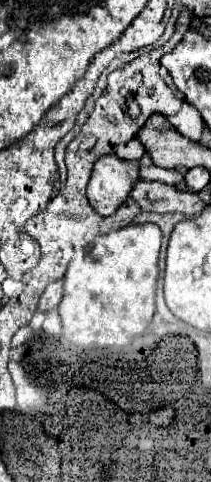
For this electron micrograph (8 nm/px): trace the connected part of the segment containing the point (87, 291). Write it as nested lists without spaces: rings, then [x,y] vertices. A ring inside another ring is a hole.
[[[130,224],[106,236],[100,236],[94,246],[82,250],[72,258],[64,276],[64,298],[60,302],[62,332],[78,348],[122,348],[136,336],[144,334],[156,310],[156,282],[158,282],[158,254],[160,228],[156,224]]]

